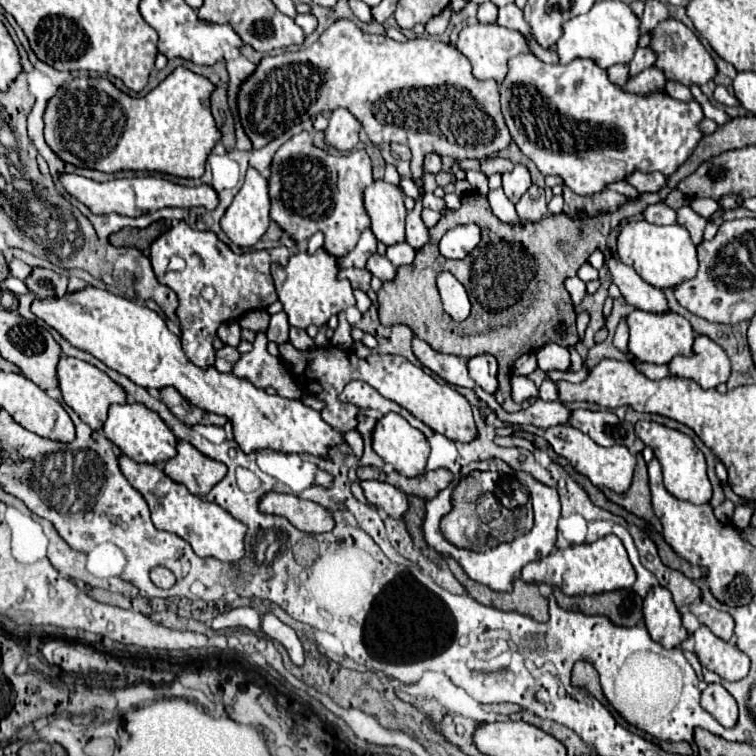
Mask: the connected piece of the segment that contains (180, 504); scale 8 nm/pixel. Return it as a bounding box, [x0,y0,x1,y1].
[117,454,247,562]

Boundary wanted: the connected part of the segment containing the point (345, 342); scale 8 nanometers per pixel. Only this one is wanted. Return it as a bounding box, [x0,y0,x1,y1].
[331,312,353,348]

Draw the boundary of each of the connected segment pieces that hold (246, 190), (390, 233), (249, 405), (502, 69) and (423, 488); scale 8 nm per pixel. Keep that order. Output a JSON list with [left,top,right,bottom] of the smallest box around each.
[[221,168,269,248],[363,180,405,246],[31,286,343,456],[455,24,529,82],[379,470,453,498]]

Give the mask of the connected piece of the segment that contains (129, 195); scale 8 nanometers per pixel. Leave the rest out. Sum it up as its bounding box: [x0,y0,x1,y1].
[59,174,219,216]

